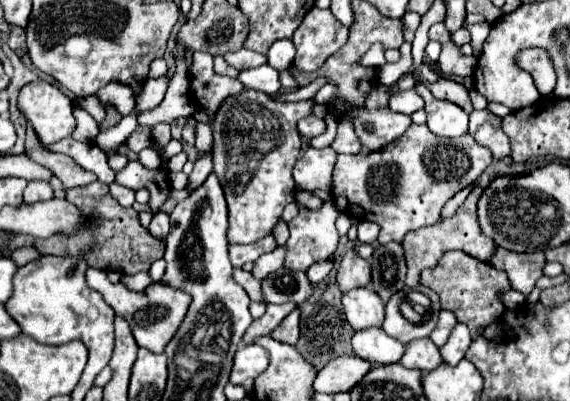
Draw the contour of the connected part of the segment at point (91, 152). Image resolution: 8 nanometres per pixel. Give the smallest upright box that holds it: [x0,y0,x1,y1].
[47,138,115,184]

